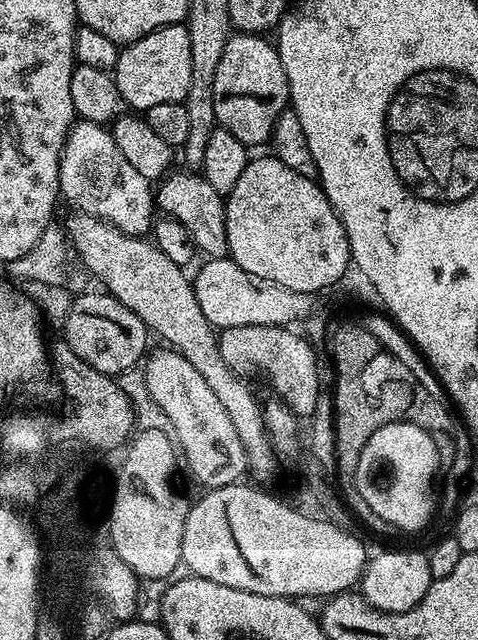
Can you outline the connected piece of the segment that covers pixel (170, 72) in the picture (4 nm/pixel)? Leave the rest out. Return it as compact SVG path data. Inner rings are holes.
M188 25L164 26L128 43L118 53L117 66L111 73L126 107L134 111L144 112L155 108L155 104L184 102L191 88L191 36Z

